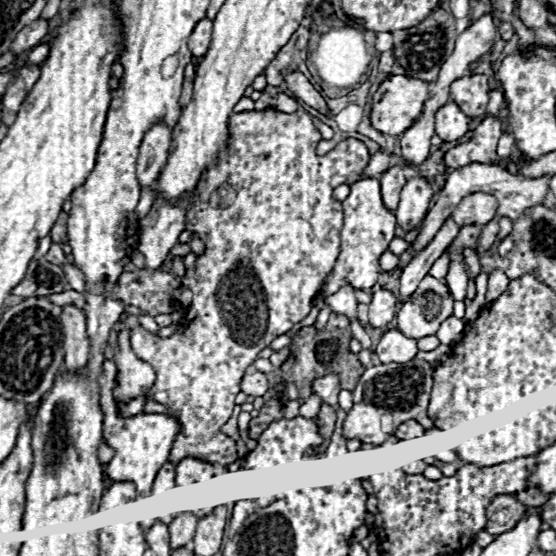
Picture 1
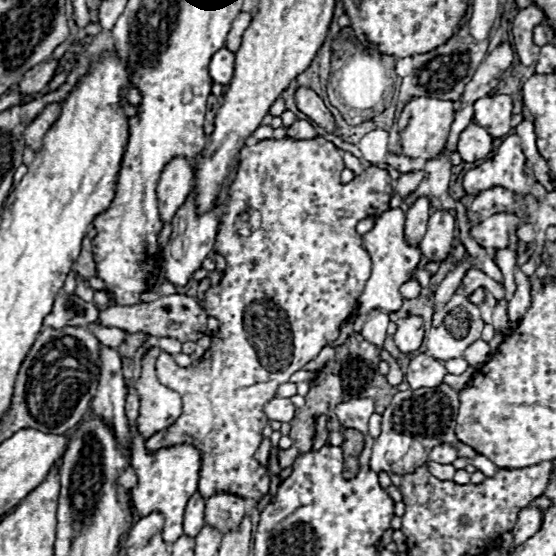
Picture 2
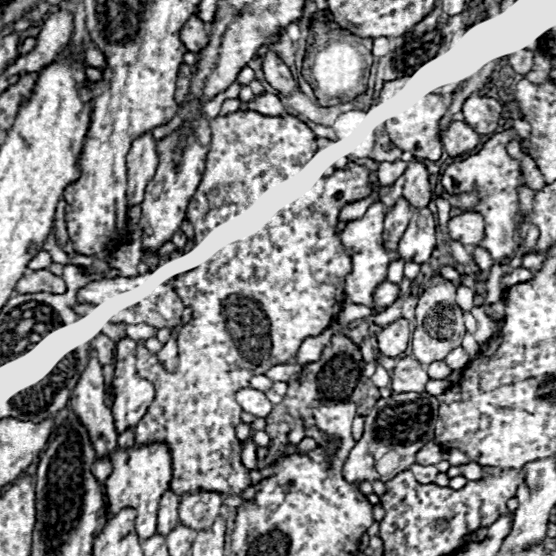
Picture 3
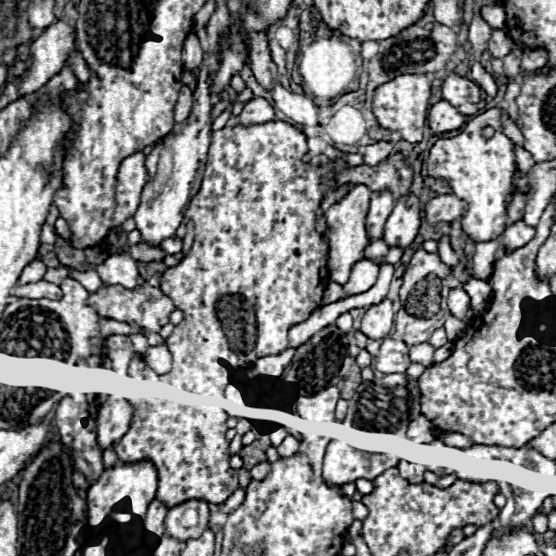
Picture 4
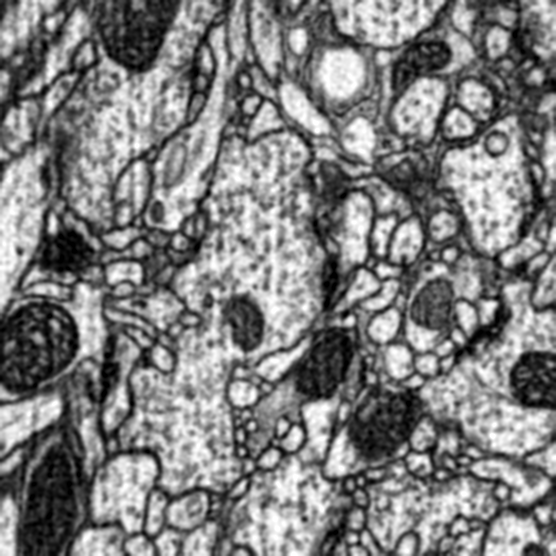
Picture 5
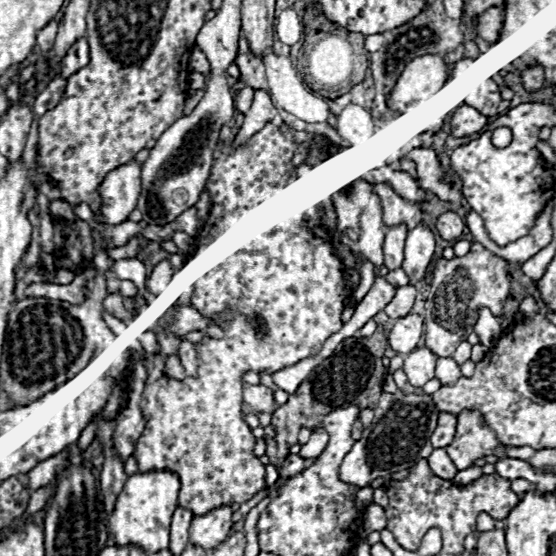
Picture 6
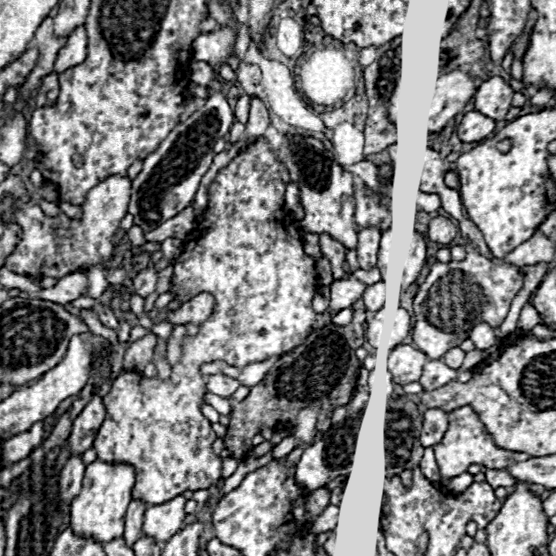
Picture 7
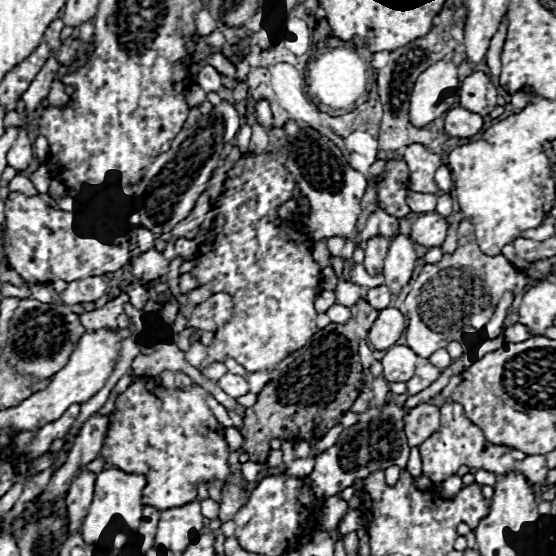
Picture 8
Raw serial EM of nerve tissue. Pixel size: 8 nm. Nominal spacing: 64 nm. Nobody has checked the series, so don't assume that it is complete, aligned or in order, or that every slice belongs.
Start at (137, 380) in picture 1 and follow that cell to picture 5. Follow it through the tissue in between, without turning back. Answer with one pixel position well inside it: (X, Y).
(116, 408)

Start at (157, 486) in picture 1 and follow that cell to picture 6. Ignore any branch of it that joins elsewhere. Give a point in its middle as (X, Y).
(181, 519)

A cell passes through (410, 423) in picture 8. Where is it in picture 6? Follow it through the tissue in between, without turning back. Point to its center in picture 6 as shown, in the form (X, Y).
(443, 436)

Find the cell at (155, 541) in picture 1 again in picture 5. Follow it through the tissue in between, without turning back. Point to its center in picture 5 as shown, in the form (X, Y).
(140, 549)

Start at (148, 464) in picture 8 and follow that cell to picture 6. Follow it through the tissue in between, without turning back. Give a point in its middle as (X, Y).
(275, 266)

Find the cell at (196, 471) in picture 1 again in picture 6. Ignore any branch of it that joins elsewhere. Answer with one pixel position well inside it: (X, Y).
(209, 531)

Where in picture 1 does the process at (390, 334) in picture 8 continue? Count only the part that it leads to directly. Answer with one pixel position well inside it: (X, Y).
(381, 311)

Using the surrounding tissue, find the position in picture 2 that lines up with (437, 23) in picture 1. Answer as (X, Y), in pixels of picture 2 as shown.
(458, 46)

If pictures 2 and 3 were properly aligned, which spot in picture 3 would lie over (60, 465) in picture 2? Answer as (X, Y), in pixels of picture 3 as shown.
(40, 457)

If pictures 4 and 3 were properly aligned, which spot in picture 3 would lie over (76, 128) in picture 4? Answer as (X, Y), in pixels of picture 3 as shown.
(82, 114)

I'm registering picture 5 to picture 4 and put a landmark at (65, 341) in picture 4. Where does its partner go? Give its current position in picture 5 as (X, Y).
(70, 341)

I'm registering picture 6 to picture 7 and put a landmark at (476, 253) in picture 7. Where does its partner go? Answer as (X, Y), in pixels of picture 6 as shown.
(480, 247)

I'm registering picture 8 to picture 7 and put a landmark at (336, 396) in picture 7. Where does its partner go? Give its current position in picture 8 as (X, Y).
(342, 397)

